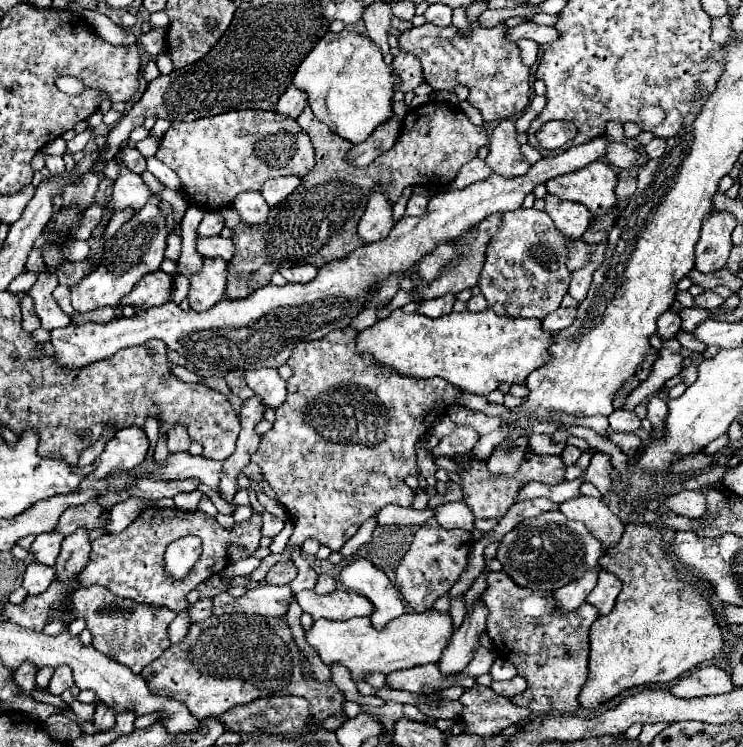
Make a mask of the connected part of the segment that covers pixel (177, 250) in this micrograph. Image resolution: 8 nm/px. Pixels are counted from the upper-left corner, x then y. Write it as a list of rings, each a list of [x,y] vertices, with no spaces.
[[[175,231],[169,233],[167,237],[167,253],[165,253],[169,259],[173,259],[177,263],[179,255],[181,255],[181,235],[177,235]]]

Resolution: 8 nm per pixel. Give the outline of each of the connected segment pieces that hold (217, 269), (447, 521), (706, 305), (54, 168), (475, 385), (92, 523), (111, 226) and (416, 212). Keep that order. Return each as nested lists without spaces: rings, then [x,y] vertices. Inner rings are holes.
[[[203,259],[203,269],[191,277],[189,305],[193,311],[207,311],[225,297],[229,263],[223,259]]]
[[[445,503],[435,509],[435,519],[445,529],[473,529],[473,513],[465,503]]]
[[[705,291],[703,295],[695,297],[695,305],[708,311],[721,307],[723,305],[723,301],[725,301],[725,299],[723,299],[721,295],[713,293],[713,291]]]
[[[47,155],[45,157],[45,167],[53,175],[61,175],[65,171],[65,163],[60,155]]]
[[[395,309],[387,319],[379,319],[373,327],[363,329],[357,335],[357,349],[363,355],[371,355],[373,361],[381,369],[391,369],[397,375],[403,377],[417,377],[417,379],[431,379],[431,377],[443,377],[451,385],[475,393],[475,395],[487,395],[493,389],[497,389],[503,381],[509,383],[525,383],[527,375],[541,367],[545,361],[549,361],[547,347],[553,341],[553,335],[547,331],[541,331],[541,323],[537,319],[505,319],[495,315],[491,309],[481,313],[449,313],[437,319],[423,317],[419,313],[403,313],[401,309]]]
[[[89,501],[89,503],[83,503],[81,507],[69,507],[69,511],[63,511],[61,513],[61,519],[57,521],[57,527],[53,527],[55,533],[67,537],[71,535],[75,529],[79,527],[85,527],[85,529],[95,529],[101,525],[99,521],[99,515],[103,513],[105,509],[101,509],[97,505],[97,501]]]
[[[131,208],[124,209],[123,211],[119,211],[119,213],[116,213],[111,220],[109,221],[105,231],[104,231],[104,239],[103,239],[103,245],[109,241],[113,235],[117,232],[117,230],[125,223],[127,222],[133,215],[135,211]]]
[[[413,195],[411,199],[409,199],[409,203],[407,203],[407,215],[411,215],[411,217],[421,217],[421,215],[425,215],[425,211],[427,211],[427,197],[423,197],[423,195]]]

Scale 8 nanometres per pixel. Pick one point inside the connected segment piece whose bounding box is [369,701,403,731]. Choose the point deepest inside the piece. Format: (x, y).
(391, 711)

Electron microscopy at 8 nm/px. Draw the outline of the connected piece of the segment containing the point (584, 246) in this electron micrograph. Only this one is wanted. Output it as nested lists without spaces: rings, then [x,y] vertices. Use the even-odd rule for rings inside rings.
[[[575,241],[573,243],[573,251],[569,253],[569,261],[567,261],[567,267],[571,271],[577,271],[581,267],[585,267],[591,259],[591,245],[589,243],[581,243],[581,241]]]

